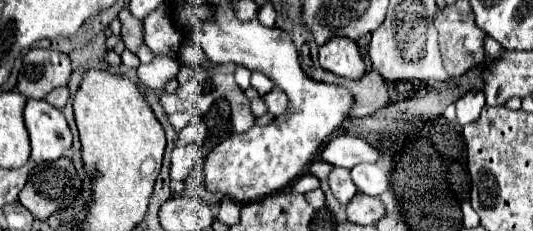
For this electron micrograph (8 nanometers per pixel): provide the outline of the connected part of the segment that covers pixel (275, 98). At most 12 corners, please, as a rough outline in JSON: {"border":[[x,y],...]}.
{"border":[[274,88],[266,98],[268,112],[274,116],[286,112],[288,96]]}

